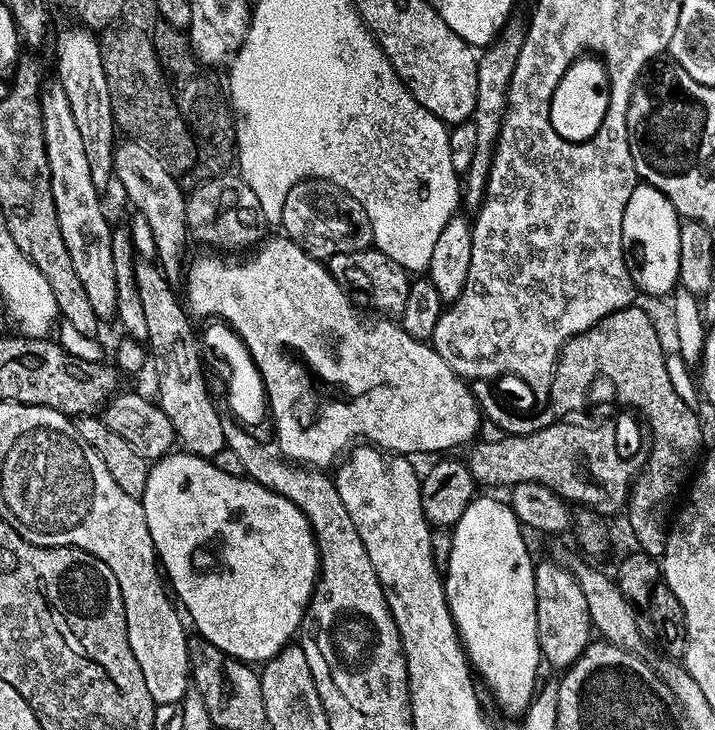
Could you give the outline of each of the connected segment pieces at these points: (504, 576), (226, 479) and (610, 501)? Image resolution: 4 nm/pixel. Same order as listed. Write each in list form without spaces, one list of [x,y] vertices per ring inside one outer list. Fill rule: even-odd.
[[[480,494],[473,498],[470,506],[466,506],[466,514],[462,514],[462,518],[451,529],[450,535],[452,535],[452,549],[448,552],[448,572],[446,568],[446,575],[443,577],[444,593],[448,599],[450,614],[456,623],[456,630],[460,633],[460,642],[464,646],[471,667],[478,673],[479,679],[481,676],[492,687],[497,702],[508,711],[505,713],[524,714],[538,691],[536,675],[540,672],[540,664],[542,665],[540,630],[536,621],[536,564],[534,559],[532,560],[531,554],[528,553],[527,542],[524,541],[525,529],[522,527],[519,518],[514,514],[511,504],[495,501],[489,494]]]
[[[178,450],[173,456],[164,456],[161,460],[160,458],[161,456],[149,467],[142,503],[148,519],[150,538],[154,542],[156,555],[166,573],[167,583],[170,585],[175,599],[179,601],[182,608],[182,603],[184,603],[183,611],[185,613],[188,611],[192,615],[197,630],[205,636],[203,639],[207,643],[213,644],[218,650],[222,650],[226,655],[253,666],[273,660],[283,648],[293,643],[295,636],[292,635],[299,630],[300,623],[302,625],[305,623],[306,613],[312,602],[312,593],[316,589],[317,577],[320,575],[320,551],[316,547],[316,536],[311,522],[306,514],[302,514],[302,510],[298,510],[298,506],[294,506],[294,502],[290,502],[285,496],[278,495],[274,490],[262,486],[257,480],[251,479],[247,475],[232,475],[220,470],[211,459],[192,455],[191,452],[185,450]]]
[[[572,410],[565,420],[556,420],[545,428],[533,427],[525,436],[501,435],[501,440],[492,444],[492,479],[493,485],[541,484],[557,492],[558,495],[576,506],[585,506],[587,509],[600,513],[605,518],[611,518],[615,512],[623,513],[629,505],[629,496],[632,493],[634,471],[632,464],[620,456],[616,449],[616,441],[610,431],[610,424],[599,420],[596,416],[587,416],[584,410]]]

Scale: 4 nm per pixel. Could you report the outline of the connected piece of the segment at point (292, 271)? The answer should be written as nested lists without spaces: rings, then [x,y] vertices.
[[[281,238],[281,240],[265,239],[255,251],[245,255],[248,256],[245,260],[225,258],[220,254],[212,255],[216,256],[198,257],[188,268],[187,307],[190,309],[191,315],[196,318],[197,316],[219,317],[223,323],[231,327],[240,336],[242,342],[248,348],[257,370],[264,380],[264,388],[267,392],[270,409],[270,420],[271,423],[276,423],[276,440],[280,443],[278,452],[281,457],[301,466],[317,470],[328,470],[337,463],[335,460],[340,455],[343,457],[357,442],[367,442],[369,445],[375,446],[388,454],[413,454],[412,452],[440,452],[436,454],[444,454],[447,453],[444,452],[447,448],[452,448],[455,444],[464,444],[467,440],[475,438],[476,431],[480,428],[480,420],[482,421],[482,413],[477,397],[474,392],[468,389],[471,387],[466,383],[464,377],[459,376],[436,353],[436,349],[432,347],[431,343],[415,340],[395,319],[392,319],[394,321],[367,320],[366,317],[360,316],[359,310],[352,305],[351,298],[344,293],[343,287],[345,285],[337,280],[335,275],[330,273],[317,257],[311,256],[297,241],[287,238]]]

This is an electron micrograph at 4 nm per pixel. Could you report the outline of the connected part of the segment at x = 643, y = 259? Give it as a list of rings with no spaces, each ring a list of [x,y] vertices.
[[[640,182],[630,200],[626,203],[622,216],[622,236],[624,247],[633,262],[633,279],[637,289],[652,296],[669,295],[679,283],[678,246],[680,245],[680,225],[682,218],[675,206],[654,186]]]

